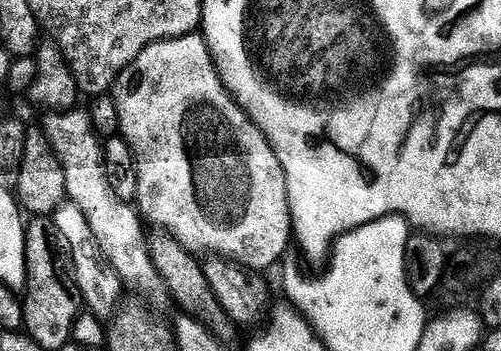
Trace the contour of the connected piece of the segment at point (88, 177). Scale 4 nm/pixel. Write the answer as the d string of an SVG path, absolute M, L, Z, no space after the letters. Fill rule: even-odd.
M74 108L48 115L46 118L48 120L43 124L43 129L63 168L67 183L66 197L85 215L104 258L108 260L124 285L148 286L147 292L151 301L159 306L165 305L166 302L168 304L168 290L164 287L149 254L143 230L145 226L140 213L112 190L98 142L100 139L94 131L90 115L85 110L81 111L81 108Z

